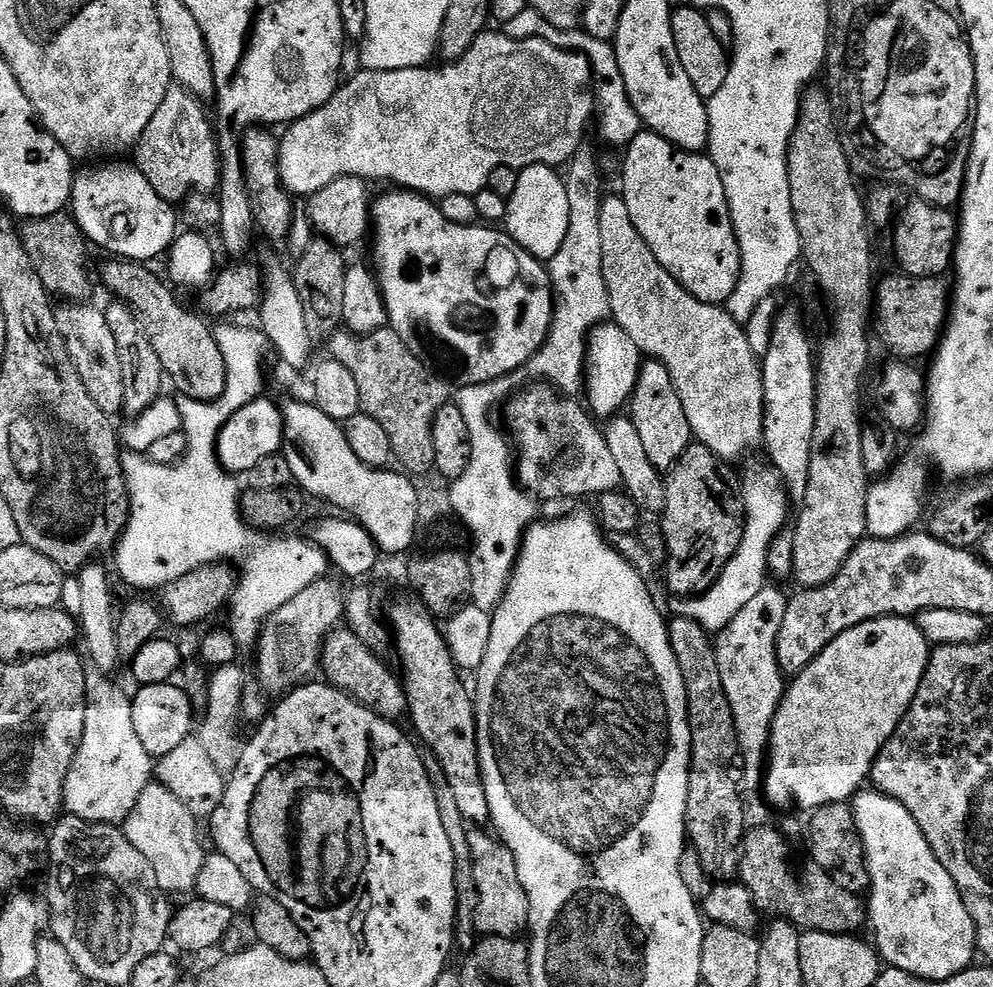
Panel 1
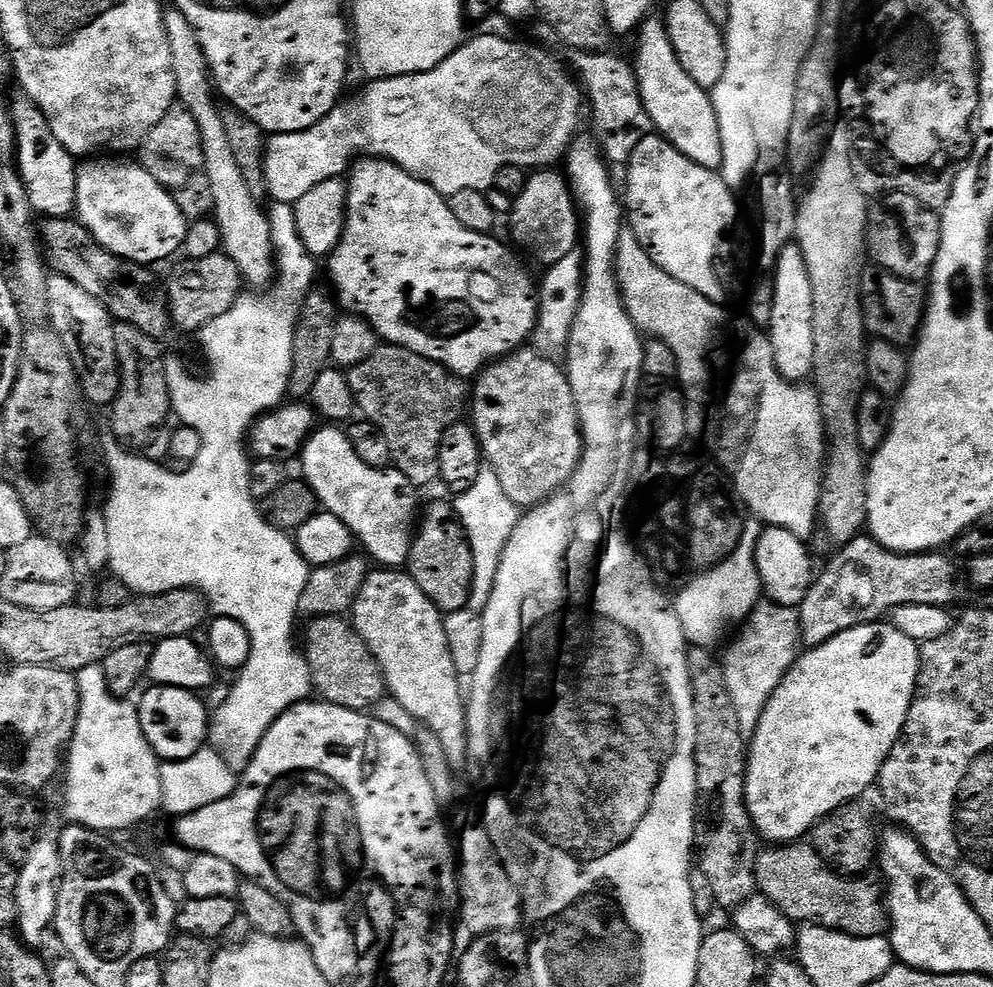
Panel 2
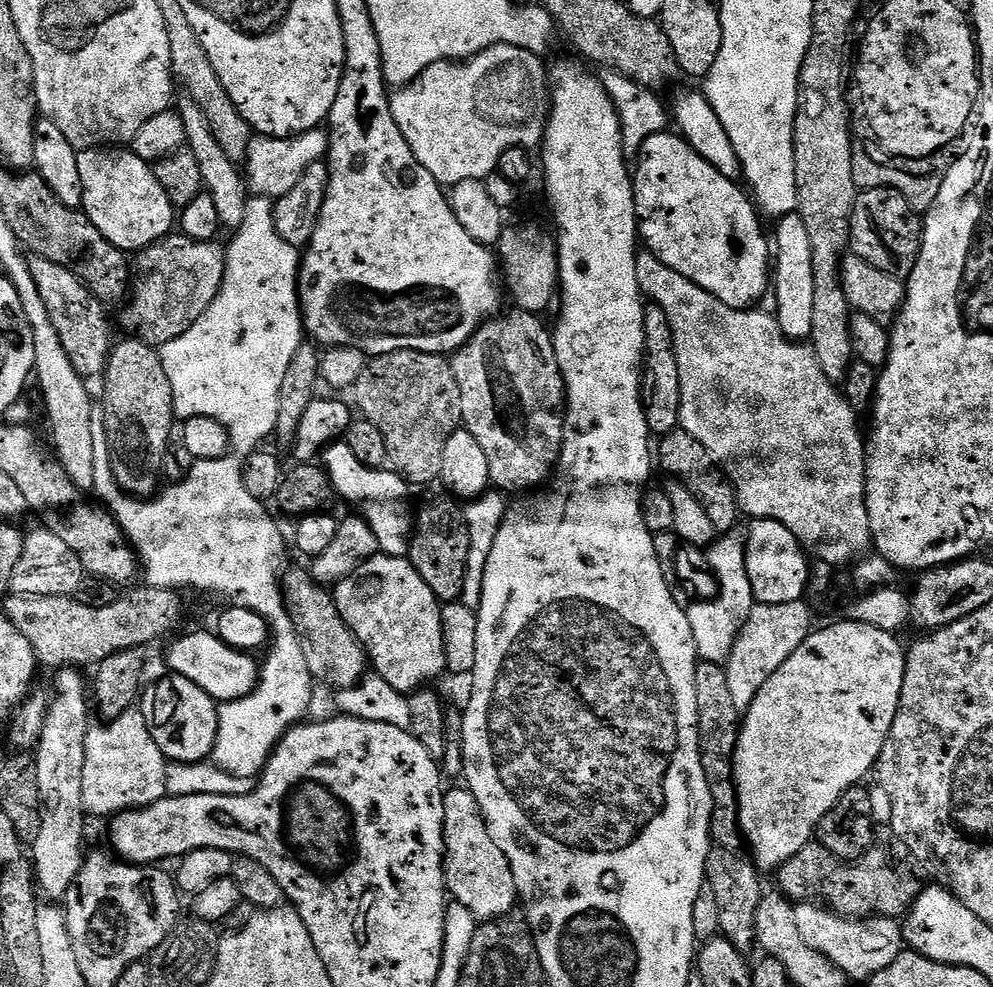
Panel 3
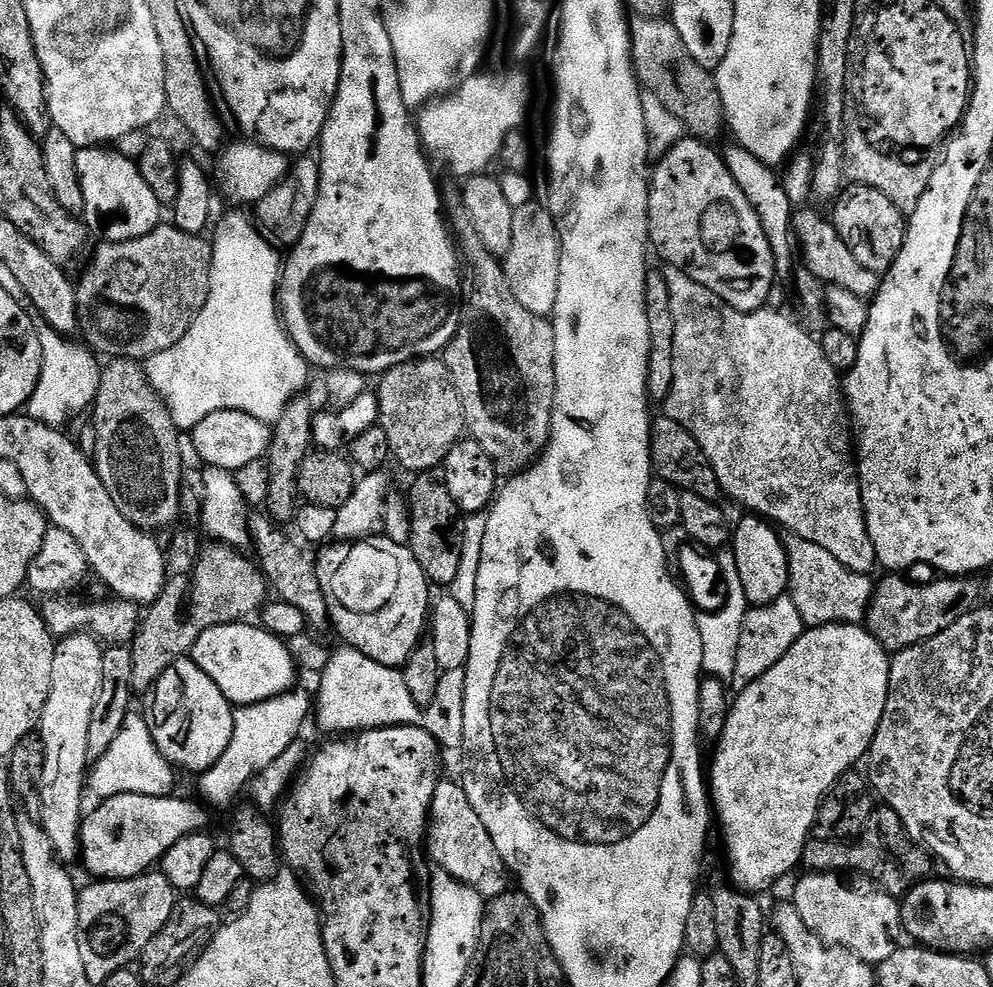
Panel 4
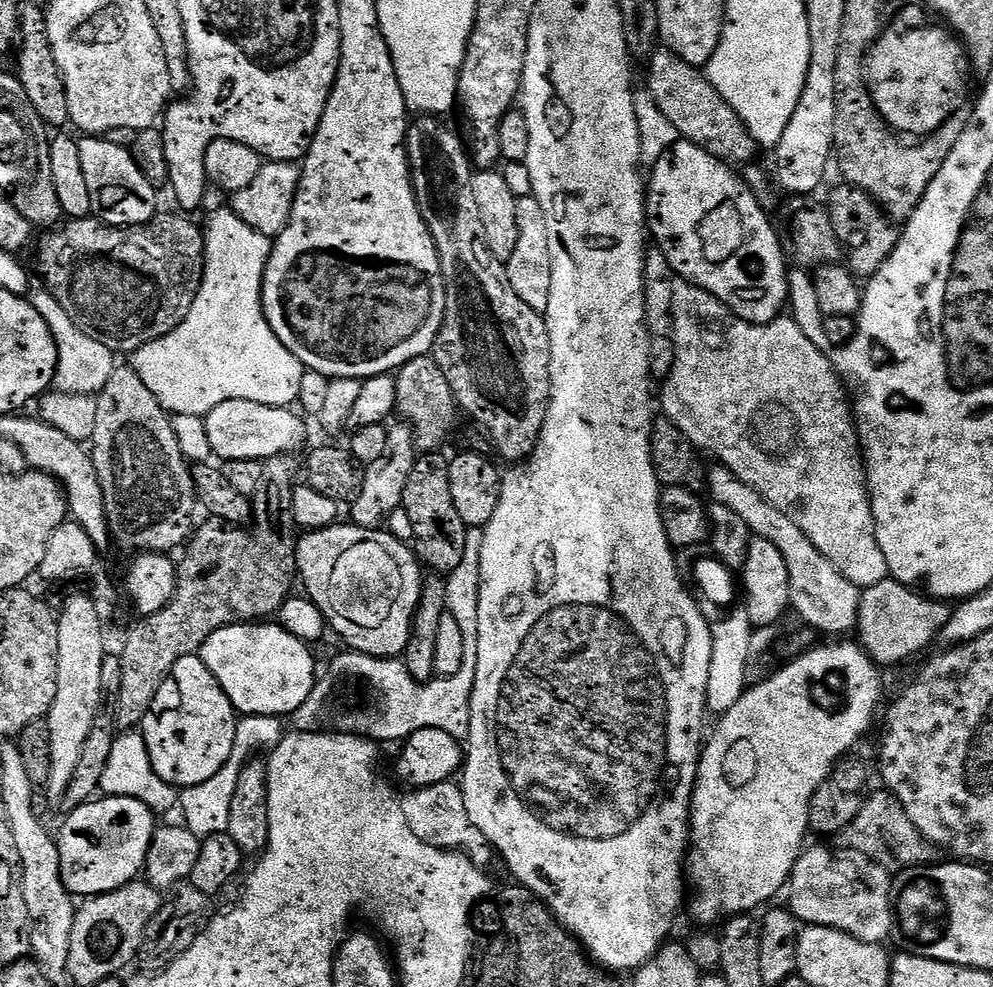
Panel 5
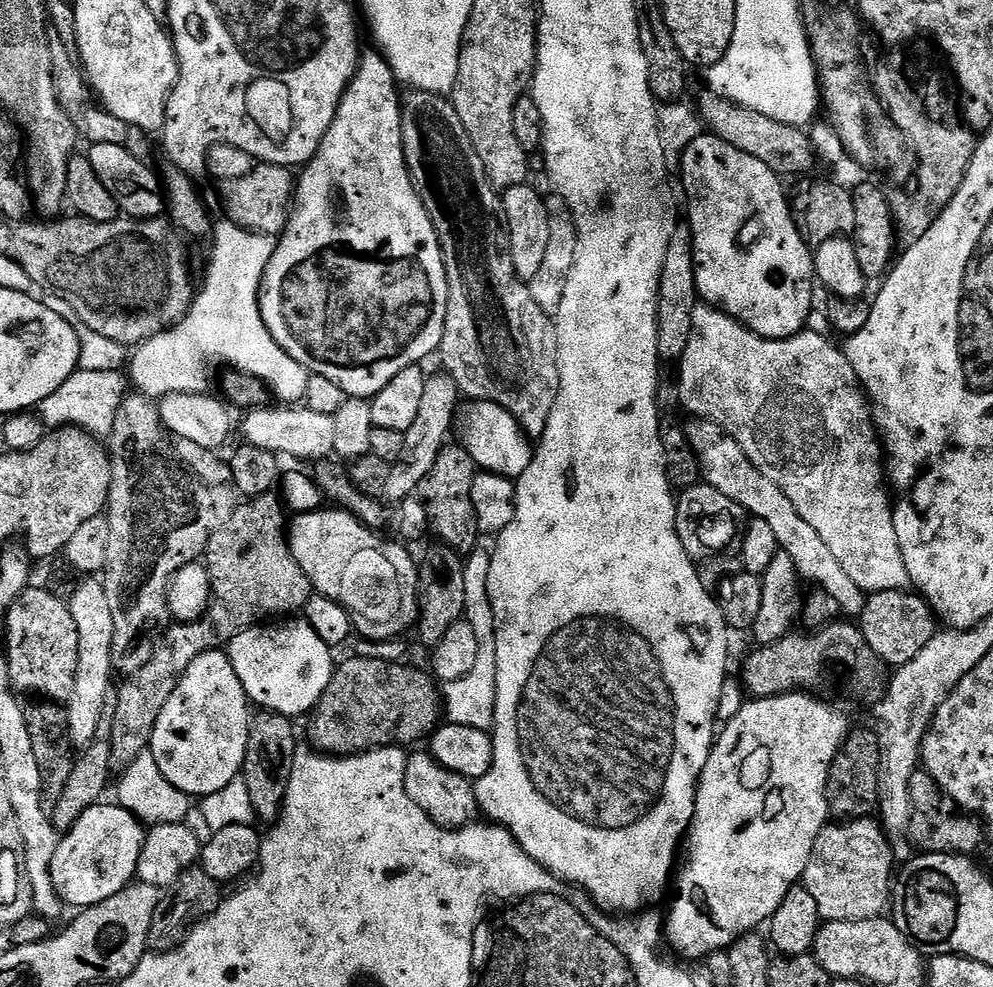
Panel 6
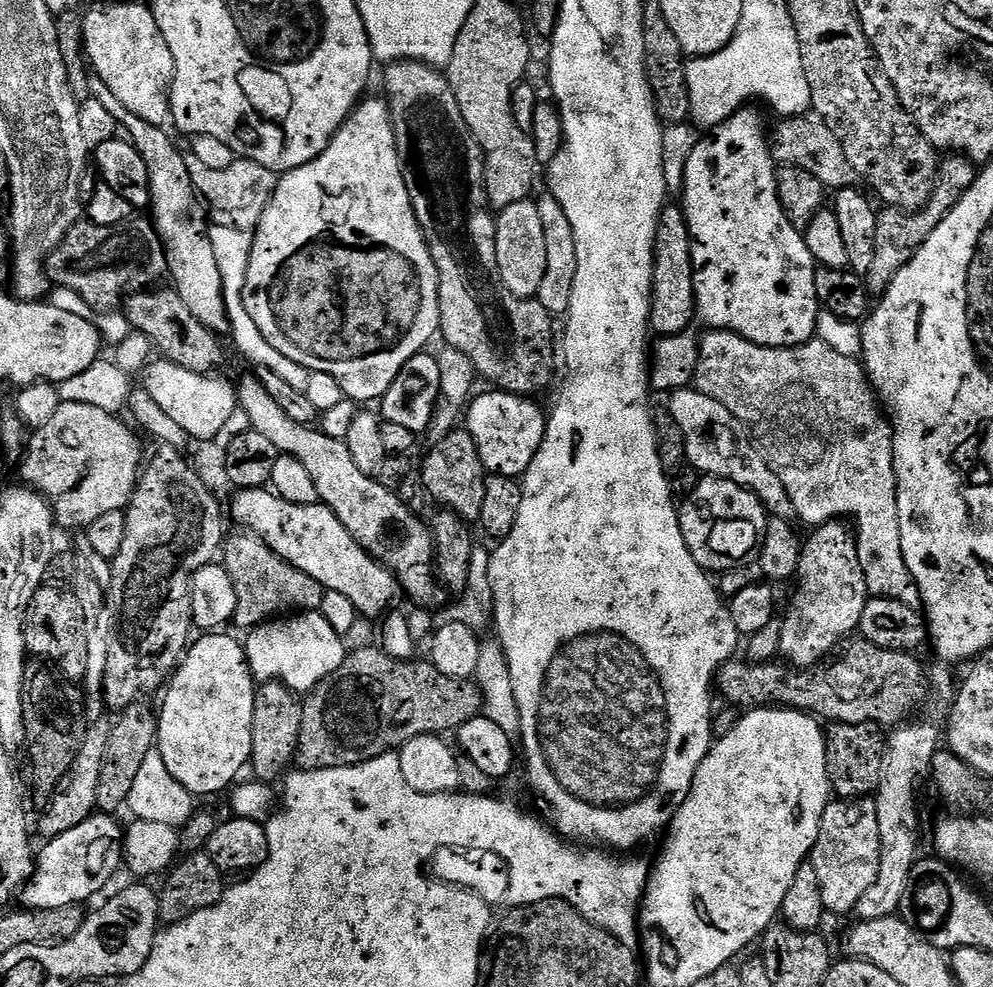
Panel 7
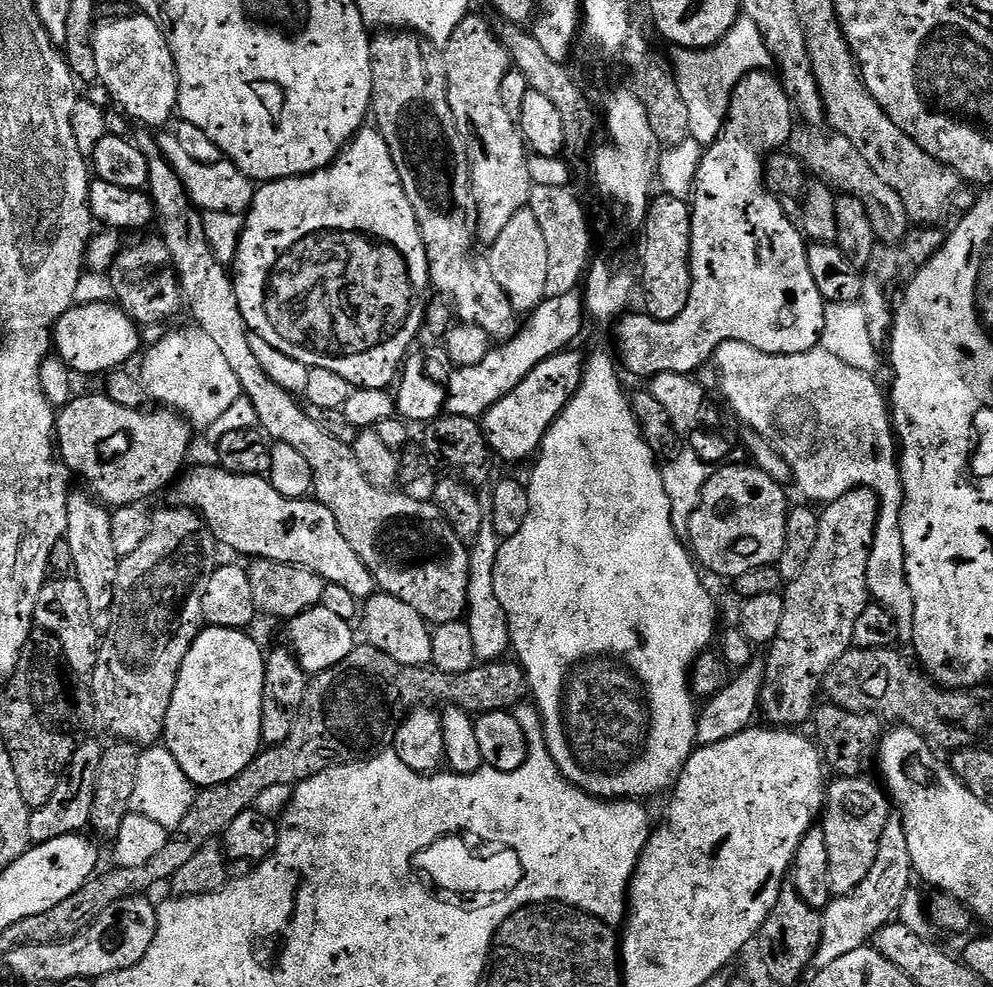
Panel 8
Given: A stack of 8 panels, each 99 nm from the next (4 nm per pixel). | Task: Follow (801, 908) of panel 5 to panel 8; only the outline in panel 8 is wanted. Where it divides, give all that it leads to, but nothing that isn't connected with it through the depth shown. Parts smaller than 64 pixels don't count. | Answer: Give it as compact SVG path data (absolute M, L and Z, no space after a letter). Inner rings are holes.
M841 776L833 779L826 788L826 807L822 813L822 827L826 834L826 854L830 854L830 890L833 897L850 894L870 874L882 830L890 818L890 800L879 783L871 784L868 778Z

